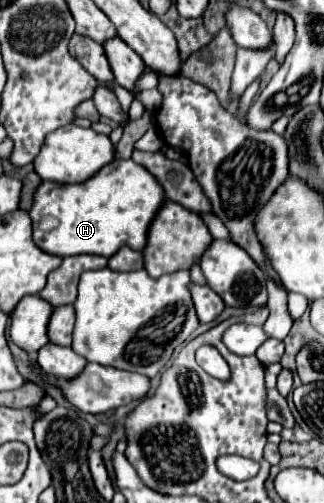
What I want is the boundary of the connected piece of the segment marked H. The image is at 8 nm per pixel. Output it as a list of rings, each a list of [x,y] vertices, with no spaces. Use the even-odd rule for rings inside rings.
[[[112,160],[82,184],[54,184],[50,180],[42,180],[34,192],[34,202],[30,208],[34,228],[32,238],[40,250],[60,258],[76,254],[98,254],[110,258],[122,246],[140,250],[146,244],[148,226],[164,198],[166,196],[162,192],[162,186],[156,184],[154,176],[150,176],[150,172],[146,172],[146,168],[142,168],[134,160]]]

